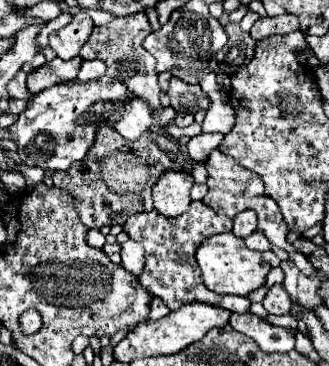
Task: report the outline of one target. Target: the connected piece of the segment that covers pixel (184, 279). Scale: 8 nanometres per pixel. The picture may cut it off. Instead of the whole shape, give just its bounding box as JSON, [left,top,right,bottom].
[123,201,251,313]

